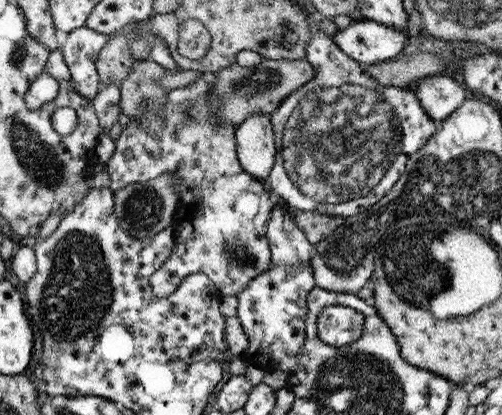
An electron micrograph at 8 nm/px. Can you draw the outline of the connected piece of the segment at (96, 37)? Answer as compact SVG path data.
M84 25L70 31L65 45L60 47L67 68L71 72L74 90L87 99L97 97L101 88L95 67L96 59L103 46L113 37L97 33Z

